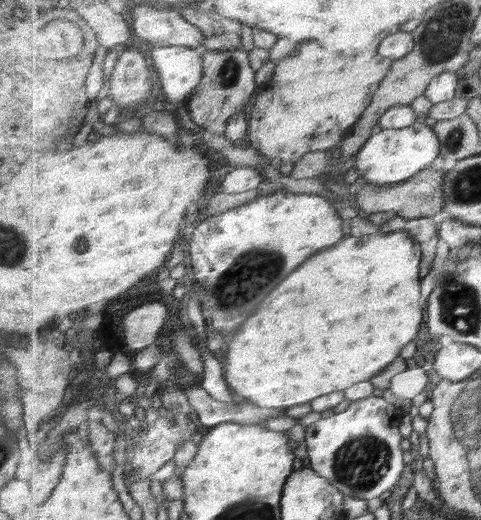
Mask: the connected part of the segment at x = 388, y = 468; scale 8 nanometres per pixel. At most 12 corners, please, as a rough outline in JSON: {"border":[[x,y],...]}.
{"border":[[352,402],[307,429],[312,467],[370,501],[406,469],[408,413]]}

